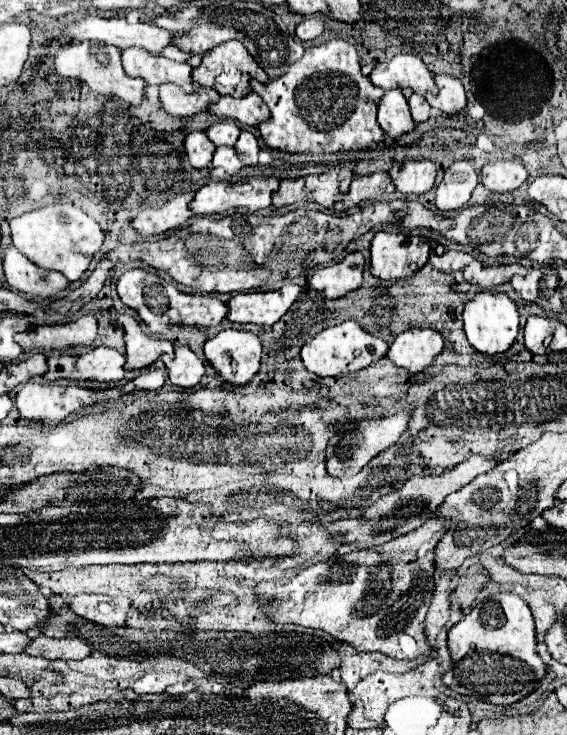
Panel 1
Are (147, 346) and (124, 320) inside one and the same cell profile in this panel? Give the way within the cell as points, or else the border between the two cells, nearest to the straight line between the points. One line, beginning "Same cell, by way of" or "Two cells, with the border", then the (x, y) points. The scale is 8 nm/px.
Same cell, by way of (136, 333)

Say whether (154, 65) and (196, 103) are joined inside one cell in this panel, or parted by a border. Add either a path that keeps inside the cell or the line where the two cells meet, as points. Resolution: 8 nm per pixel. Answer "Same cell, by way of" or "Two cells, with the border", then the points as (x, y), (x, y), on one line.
Two cells, with the border (160, 87), (162, 84), (172, 83), (176, 86), (179, 86), (185, 93), (196, 93), (198, 91), (198, 87)

